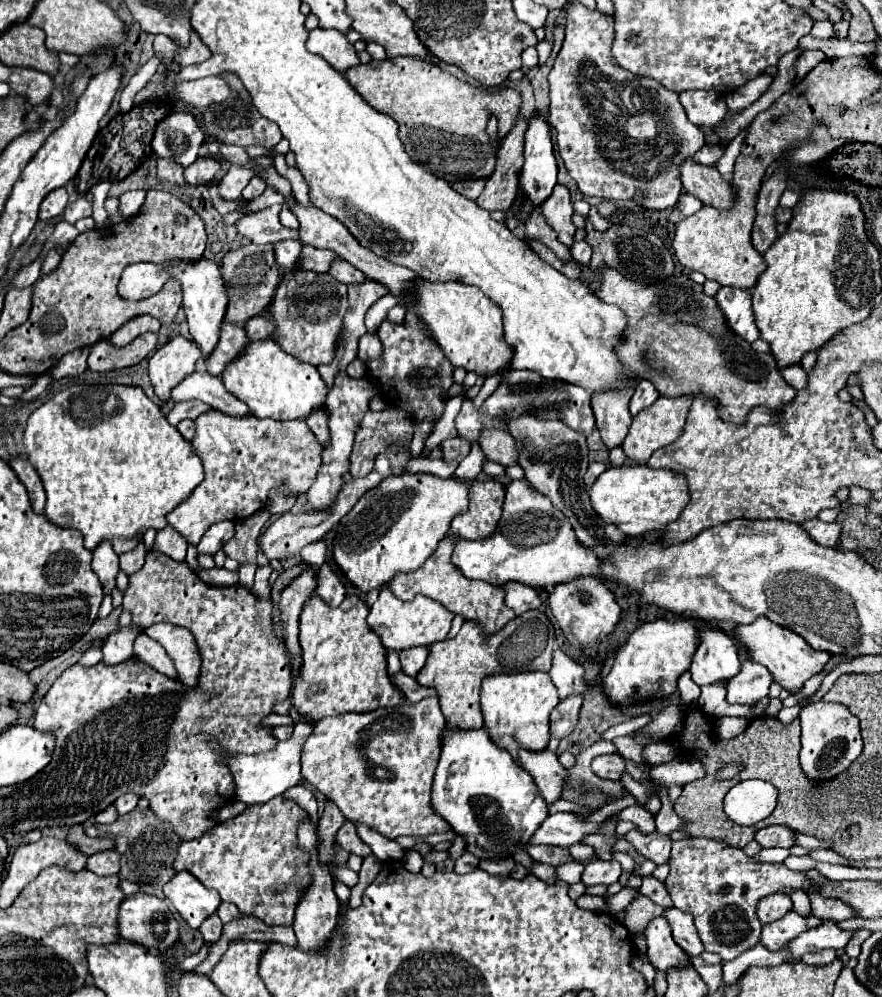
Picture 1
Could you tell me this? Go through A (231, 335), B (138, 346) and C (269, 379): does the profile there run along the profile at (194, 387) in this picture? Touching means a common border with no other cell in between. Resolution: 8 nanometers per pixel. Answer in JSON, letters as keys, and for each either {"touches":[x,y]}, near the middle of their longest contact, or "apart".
{"A":{"touches":[212,374]},"B":"apart","C":{"touches":[234,394]}}

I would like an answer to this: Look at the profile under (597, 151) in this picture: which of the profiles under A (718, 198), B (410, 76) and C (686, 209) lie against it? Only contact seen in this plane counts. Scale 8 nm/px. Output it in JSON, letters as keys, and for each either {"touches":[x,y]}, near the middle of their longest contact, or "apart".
{"A":{"touches":[679,171]},"B":"apart","C":{"touches":[678,199]}}

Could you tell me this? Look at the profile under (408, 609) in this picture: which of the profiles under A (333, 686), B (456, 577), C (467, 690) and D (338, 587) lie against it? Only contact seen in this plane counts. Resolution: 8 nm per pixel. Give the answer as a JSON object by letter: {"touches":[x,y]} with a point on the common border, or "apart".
{"A":{"touches":[375,631]},"B":{"touches":[422,595]},"C":{"touches":[437,641]},"D":"apart"}

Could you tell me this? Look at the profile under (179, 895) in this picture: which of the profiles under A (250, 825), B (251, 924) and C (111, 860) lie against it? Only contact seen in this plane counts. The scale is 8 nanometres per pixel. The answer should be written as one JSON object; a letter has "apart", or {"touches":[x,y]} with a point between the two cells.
{"A":{"touches":[201,882]},"B":"apart","C":"apart"}

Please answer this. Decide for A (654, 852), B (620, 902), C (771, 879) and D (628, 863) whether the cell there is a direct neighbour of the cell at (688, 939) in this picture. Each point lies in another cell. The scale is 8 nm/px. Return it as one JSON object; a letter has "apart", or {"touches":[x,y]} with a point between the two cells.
{"A":"apart","B":"apart","C":{"touches":[693,922]},"D":"apart"}

